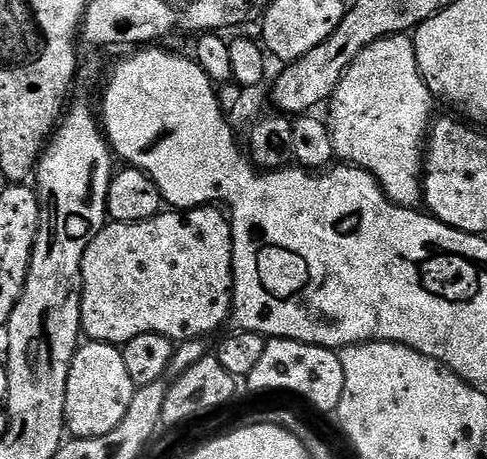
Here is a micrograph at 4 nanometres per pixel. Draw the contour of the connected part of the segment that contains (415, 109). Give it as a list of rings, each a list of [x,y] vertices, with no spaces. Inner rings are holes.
[[[392,34],[389,38],[375,40],[351,64],[349,71],[339,80],[337,91],[328,103],[327,121],[333,137],[333,153],[342,163],[358,166],[373,174],[389,201],[396,206],[417,208],[423,202],[423,171],[427,131],[431,126],[434,94],[429,91],[417,67],[417,57],[412,37]]]

